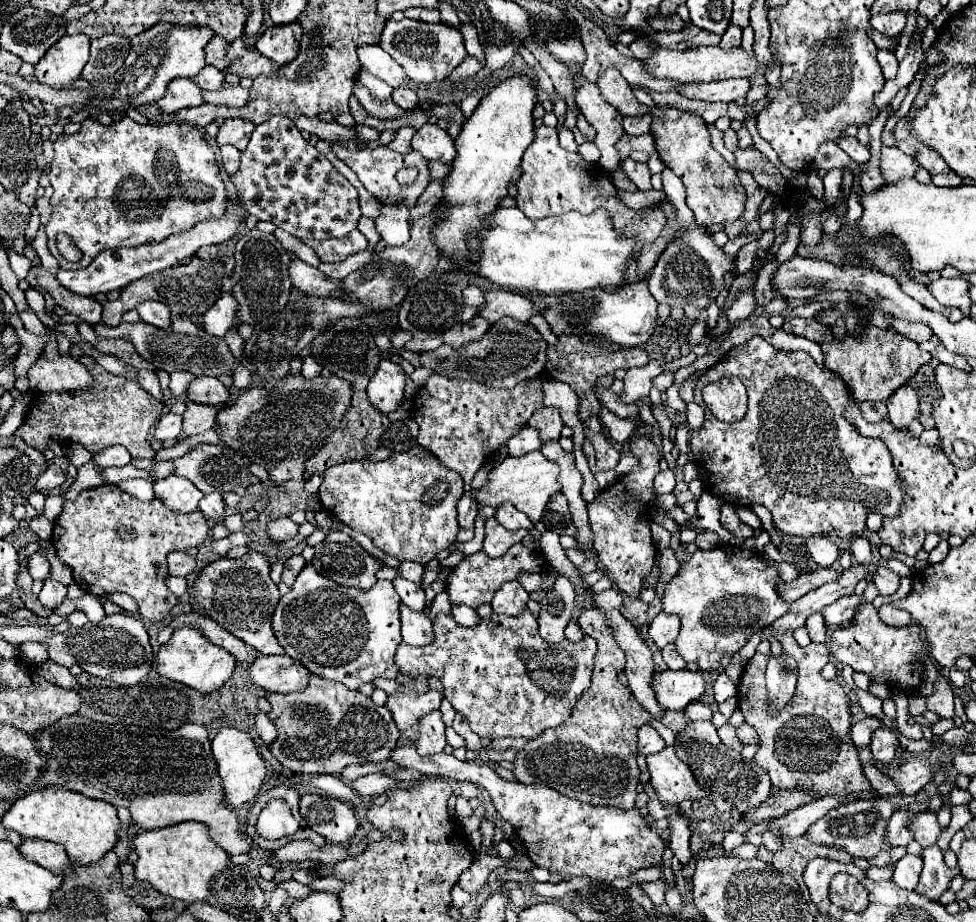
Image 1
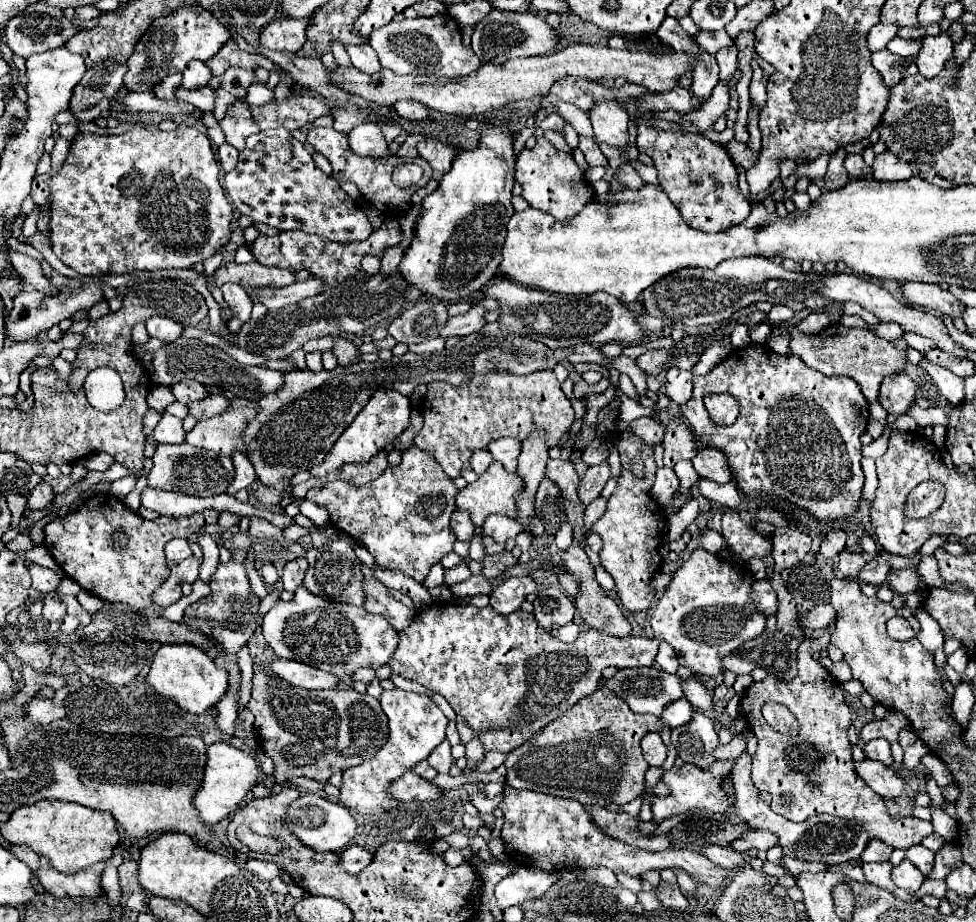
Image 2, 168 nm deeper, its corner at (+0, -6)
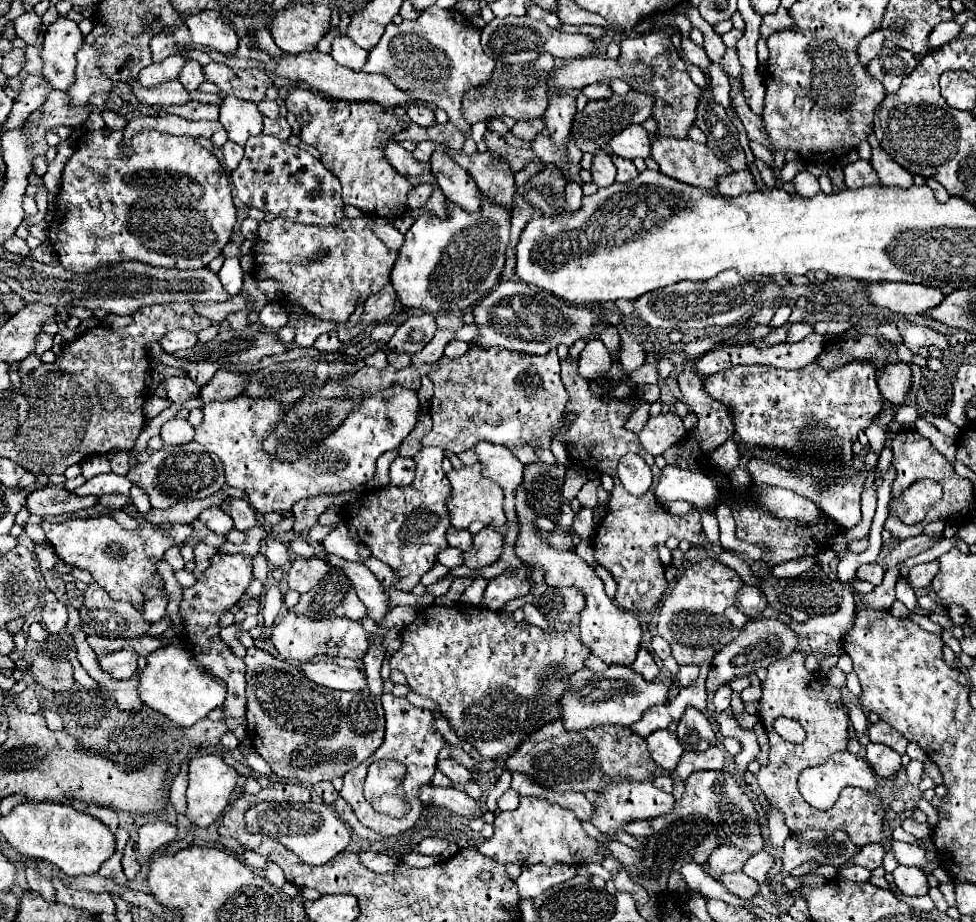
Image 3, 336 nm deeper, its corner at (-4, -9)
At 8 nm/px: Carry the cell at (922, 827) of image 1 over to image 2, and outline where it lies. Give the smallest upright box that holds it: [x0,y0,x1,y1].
[740,572,934,850]

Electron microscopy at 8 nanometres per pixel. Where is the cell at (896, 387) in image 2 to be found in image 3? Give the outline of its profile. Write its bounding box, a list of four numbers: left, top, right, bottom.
[878,361,912,405]

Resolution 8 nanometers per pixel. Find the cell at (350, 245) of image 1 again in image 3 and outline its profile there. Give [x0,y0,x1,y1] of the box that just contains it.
[252,217,398,325]

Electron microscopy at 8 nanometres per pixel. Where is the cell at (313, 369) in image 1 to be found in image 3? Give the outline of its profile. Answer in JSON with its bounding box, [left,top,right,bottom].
[314,331,342,353]

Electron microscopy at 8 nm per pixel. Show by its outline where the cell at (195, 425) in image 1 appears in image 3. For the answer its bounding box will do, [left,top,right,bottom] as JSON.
[200,371,244,401]

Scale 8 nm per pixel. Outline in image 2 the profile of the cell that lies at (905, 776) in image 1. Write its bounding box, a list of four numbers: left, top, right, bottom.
[856,758,904,798]

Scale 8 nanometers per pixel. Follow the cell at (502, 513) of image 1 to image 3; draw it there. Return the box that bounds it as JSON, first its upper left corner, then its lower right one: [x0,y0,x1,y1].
[464,527,504,569]

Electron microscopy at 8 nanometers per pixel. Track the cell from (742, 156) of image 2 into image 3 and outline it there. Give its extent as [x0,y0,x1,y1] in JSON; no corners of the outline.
[754,159,776,187]

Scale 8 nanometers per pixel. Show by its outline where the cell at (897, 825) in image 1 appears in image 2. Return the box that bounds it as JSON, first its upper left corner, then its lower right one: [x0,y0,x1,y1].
[860,838,892,862]

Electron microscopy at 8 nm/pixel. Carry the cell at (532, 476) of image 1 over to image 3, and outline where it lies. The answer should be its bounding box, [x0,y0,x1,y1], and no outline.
[446,465,506,529]

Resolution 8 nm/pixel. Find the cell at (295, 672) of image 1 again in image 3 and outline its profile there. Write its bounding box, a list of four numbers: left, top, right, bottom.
[302,663,368,691]

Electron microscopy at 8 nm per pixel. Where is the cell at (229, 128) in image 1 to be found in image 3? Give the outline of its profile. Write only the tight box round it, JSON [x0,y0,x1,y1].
[220,95,262,145]

